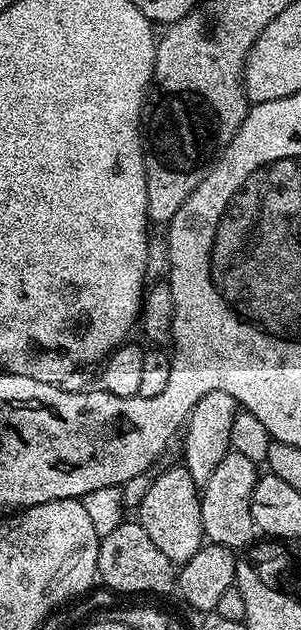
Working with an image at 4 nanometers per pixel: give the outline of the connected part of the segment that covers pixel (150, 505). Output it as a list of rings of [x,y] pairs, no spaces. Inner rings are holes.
[[[181,463],[163,470],[157,478],[154,476],[150,480],[147,495],[143,495],[143,503],[135,511],[135,517],[154,541],[155,547],[159,547],[159,551],[175,563],[191,559],[191,555],[195,555],[206,540],[199,487],[195,479],[191,479],[191,471],[187,471]]]

